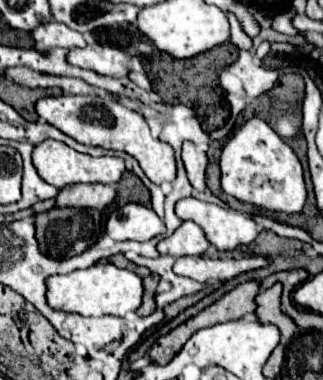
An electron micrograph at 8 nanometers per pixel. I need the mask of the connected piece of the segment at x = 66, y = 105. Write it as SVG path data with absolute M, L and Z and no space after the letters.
M57 96L57 98L37 100L35 110L39 118L49 122L63 134L71 136L79 144L101 146L105 150L123 150L131 154L153 184L161 186L163 182L175 180L173 148L165 142L155 140L149 132L145 118L139 112L123 106L121 102L113 98L99 98L99 96Z

